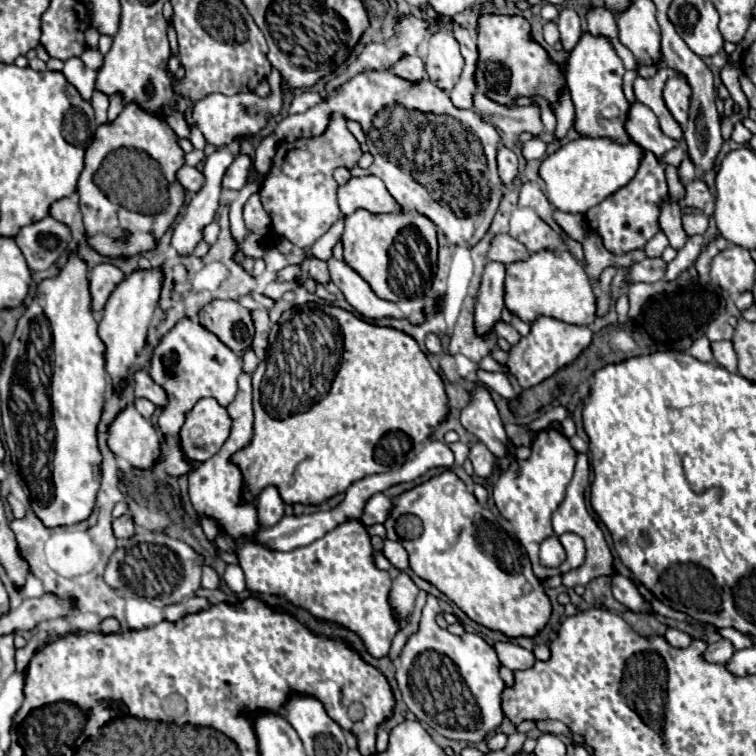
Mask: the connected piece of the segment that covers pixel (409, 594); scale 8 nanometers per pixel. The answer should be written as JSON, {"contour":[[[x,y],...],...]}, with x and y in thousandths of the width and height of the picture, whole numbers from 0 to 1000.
{"contour":[[[529,758],[521,769],[519,769],[519,782],[516,782],[516,795],[521,800],[521,808],[529,819],[537,819],[545,806],[548,806],[548,792],[553,787],[553,776],[548,774],[548,769],[540,763],[540,758]]]}

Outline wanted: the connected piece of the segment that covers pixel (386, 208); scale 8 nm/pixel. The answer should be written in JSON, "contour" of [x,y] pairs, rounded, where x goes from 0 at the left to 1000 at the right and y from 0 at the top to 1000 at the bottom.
{"contour":[[[466,234],[455,247],[447,250],[447,269],[455,284],[468,282],[471,276],[484,276],[489,282],[529,282],[532,274],[508,247],[508,239],[487,234]]]}

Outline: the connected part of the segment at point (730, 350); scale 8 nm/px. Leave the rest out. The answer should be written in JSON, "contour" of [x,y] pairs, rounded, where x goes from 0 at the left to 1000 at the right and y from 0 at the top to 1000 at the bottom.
{"contour":[[[942,451],[939,459],[942,459],[942,472],[952,485],[958,485],[963,491],[974,491],[974,478],[976,475],[974,475],[968,451]]]}

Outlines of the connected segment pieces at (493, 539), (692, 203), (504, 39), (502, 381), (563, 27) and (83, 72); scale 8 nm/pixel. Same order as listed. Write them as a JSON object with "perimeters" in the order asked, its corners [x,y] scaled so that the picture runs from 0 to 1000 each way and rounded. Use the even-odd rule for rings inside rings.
{"perimeters":[[[[587,623],[587,626],[566,634],[563,639],[537,649],[534,655],[529,655],[529,660],[524,660],[519,681],[508,692],[511,702],[513,702],[511,710],[519,716],[529,716],[542,734],[542,753],[553,763],[569,769],[595,795],[601,795],[624,821],[635,824],[643,832],[661,835],[669,843],[706,843],[712,835],[717,835],[722,829],[722,824],[728,819],[728,811],[730,811],[728,790],[720,784],[717,769],[704,758],[704,747],[701,747],[698,734],[693,731],[693,724],[685,718],[683,710],[677,710],[659,692],[659,687],[651,681],[651,676],[646,671],[643,671],[643,676],[598,623]],[[643,676],[646,676],[648,689],[640,687]],[[627,689],[632,694],[632,705],[630,705]],[[646,734],[656,734],[659,742]]],[[[918,237],[913,242],[907,242],[907,261],[905,269],[910,274],[921,274],[921,276],[931,276],[934,266],[942,266],[944,258],[939,253],[939,247],[929,239],[929,237]]],[[[635,20],[630,33],[632,81],[627,107],[632,120],[651,134],[680,142],[685,128],[720,128],[728,139],[738,136],[749,102],[741,86],[733,83],[725,67],[701,46],[701,30],[688,20]]],[[[632,488],[632,504],[640,507],[643,512],[648,512],[651,517],[661,520],[667,528],[680,528],[680,512],[675,509],[672,499],[667,493],[646,493],[646,491],[638,491]]],[[[743,12],[738,22],[738,38],[741,38],[741,54],[749,67],[759,62],[759,57],[767,52],[767,25],[762,15]]],[[[95,75],[85,83],[85,91],[82,91],[85,102],[90,104],[93,112],[98,112],[103,118],[103,123],[108,126],[108,131],[119,134],[124,118],[127,118],[127,94],[124,91],[114,91],[108,78],[103,75]]]]}

